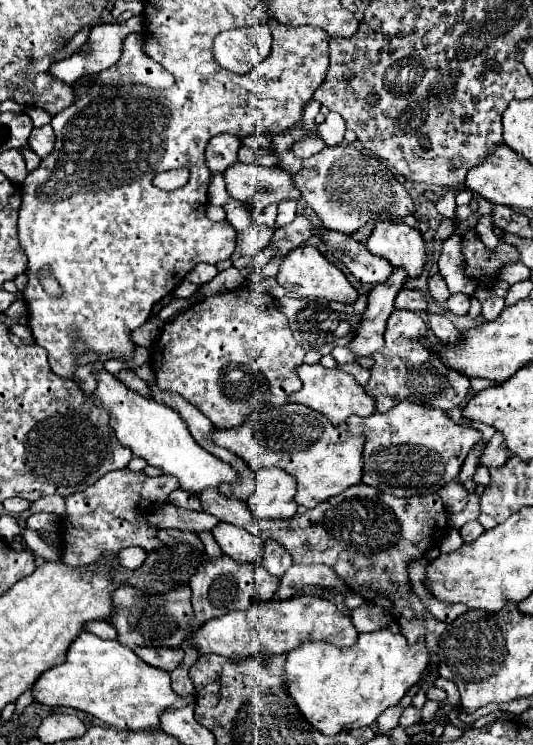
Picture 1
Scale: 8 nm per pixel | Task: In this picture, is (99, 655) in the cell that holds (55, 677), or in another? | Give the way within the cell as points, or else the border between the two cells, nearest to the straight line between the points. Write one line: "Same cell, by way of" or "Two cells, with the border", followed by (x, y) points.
Same cell, by way of (95, 676)

